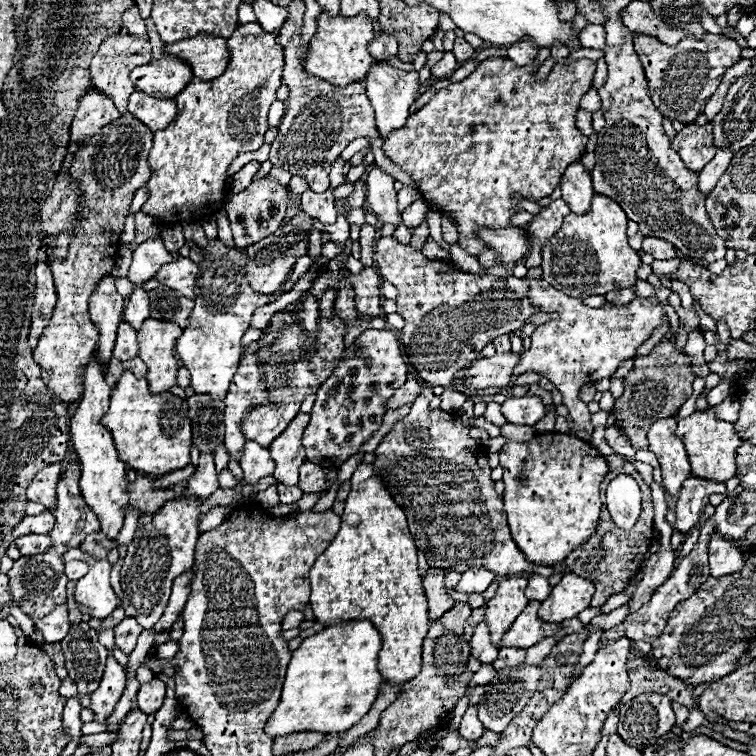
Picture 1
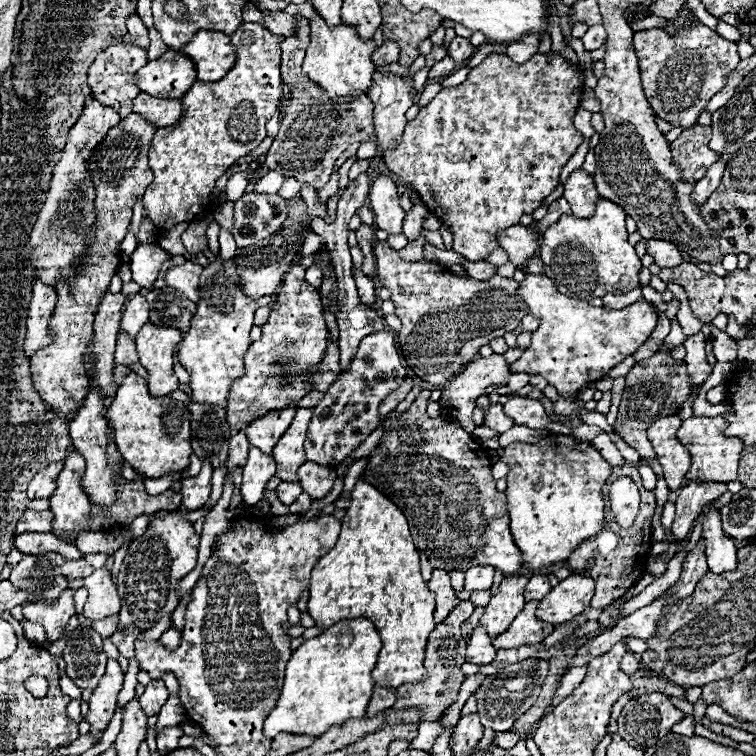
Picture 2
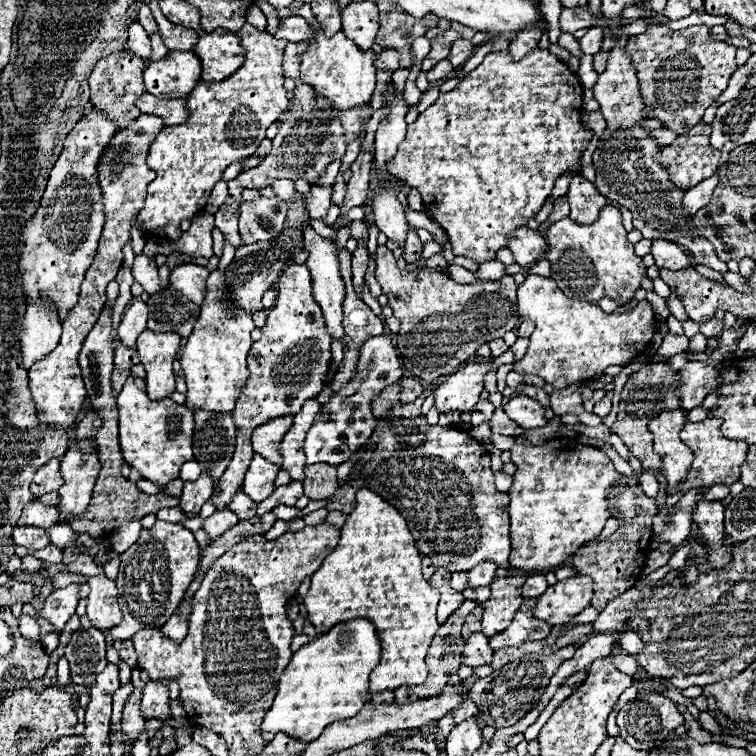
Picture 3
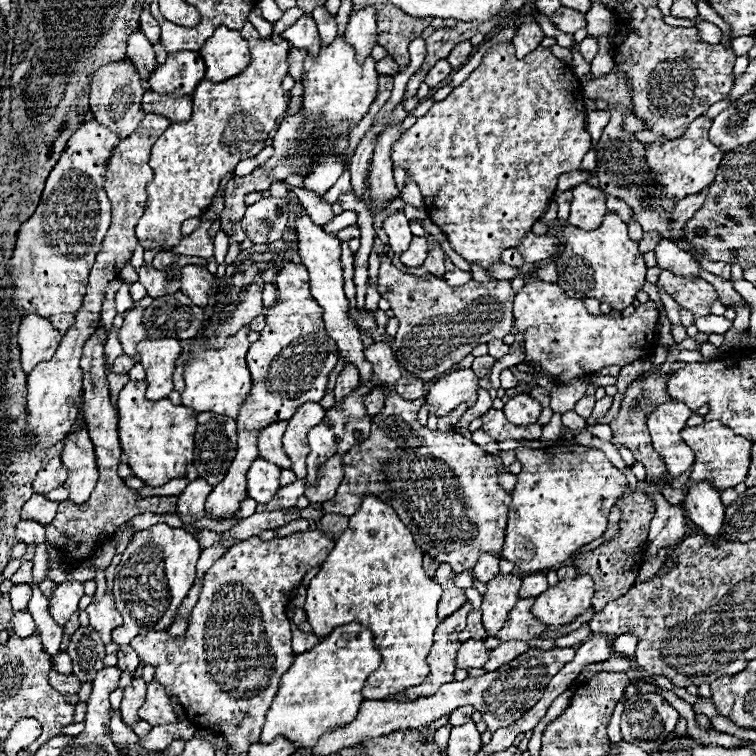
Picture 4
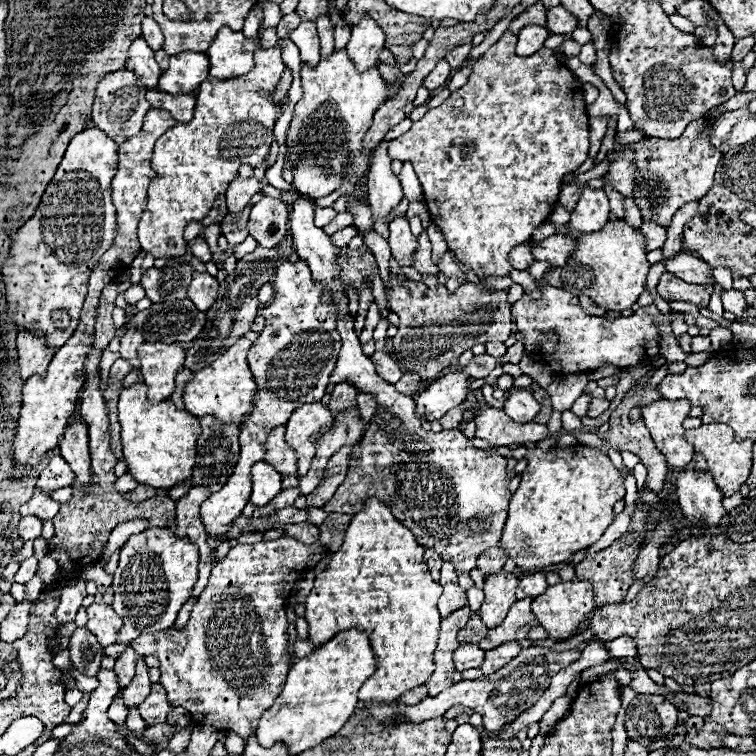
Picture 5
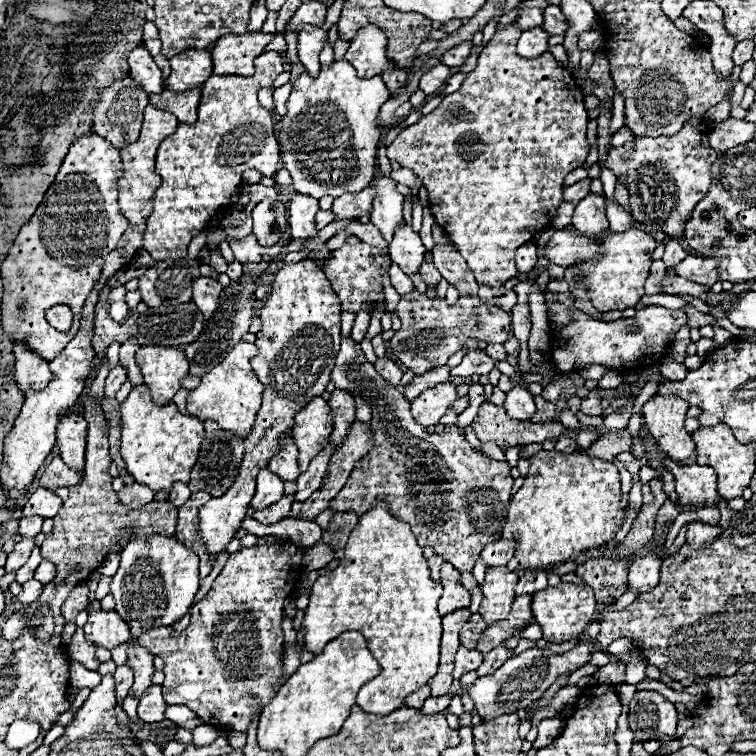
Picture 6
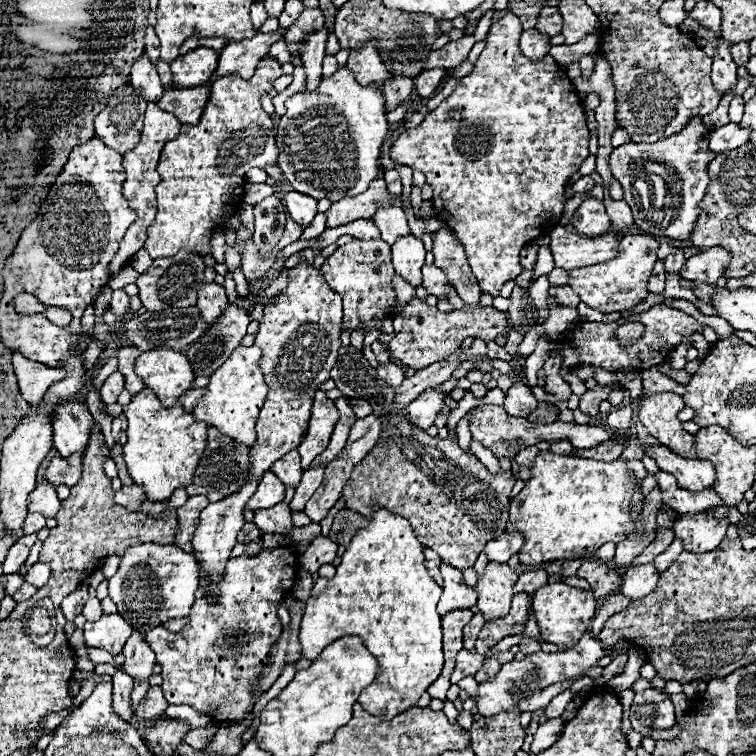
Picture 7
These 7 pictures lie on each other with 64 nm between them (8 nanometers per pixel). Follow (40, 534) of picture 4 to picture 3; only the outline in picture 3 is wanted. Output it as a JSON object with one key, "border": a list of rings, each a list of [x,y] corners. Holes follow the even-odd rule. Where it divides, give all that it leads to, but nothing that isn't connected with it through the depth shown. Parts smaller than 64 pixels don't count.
{"border":[[[24,526],[24,528],[16,528],[14,534],[14,544],[20,548],[26,548],[30,552],[38,552],[46,546],[50,546],[50,538],[44,530],[36,528],[36,526]]]}

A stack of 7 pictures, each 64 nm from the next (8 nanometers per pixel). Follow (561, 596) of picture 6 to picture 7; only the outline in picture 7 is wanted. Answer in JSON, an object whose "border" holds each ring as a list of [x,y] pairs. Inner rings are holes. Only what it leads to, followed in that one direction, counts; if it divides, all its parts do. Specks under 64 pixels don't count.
{"border":[[[556,582],[536,590],[536,594],[532,596],[532,610],[536,614],[542,640],[558,646],[574,646],[588,630],[590,620],[596,614],[596,598],[590,590],[580,590],[566,586],[564,582]]]}

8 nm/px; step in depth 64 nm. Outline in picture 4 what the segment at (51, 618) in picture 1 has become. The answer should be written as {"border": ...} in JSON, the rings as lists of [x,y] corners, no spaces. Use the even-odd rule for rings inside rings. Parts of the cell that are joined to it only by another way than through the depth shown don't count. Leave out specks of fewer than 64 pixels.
{"border":[[[64,582],[50,596],[48,614],[56,620],[58,626],[64,626],[68,618],[78,610],[78,602],[84,596],[84,588],[80,582]]]}

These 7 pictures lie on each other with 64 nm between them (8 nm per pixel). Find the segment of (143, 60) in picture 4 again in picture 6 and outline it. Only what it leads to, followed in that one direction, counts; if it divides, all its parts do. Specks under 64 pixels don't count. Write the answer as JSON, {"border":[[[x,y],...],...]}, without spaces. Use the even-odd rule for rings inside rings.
{"border":[[[142,44],[136,46],[136,50],[130,52],[128,66],[130,66],[132,78],[136,78],[140,82],[140,88],[146,94],[160,94],[160,90],[164,90],[164,86],[162,86],[162,72],[154,64],[150,52]]]}

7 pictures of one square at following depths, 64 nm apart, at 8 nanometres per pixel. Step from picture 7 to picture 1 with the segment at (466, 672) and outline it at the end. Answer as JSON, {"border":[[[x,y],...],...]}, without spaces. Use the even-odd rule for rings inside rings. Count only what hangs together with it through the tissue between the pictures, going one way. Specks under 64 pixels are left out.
{"border":[[[478,624],[474,628],[474,636],[470,640],[470,652],[480,662],[494,662],[498,658],[498,648],[490,640],[488,624]]]}

